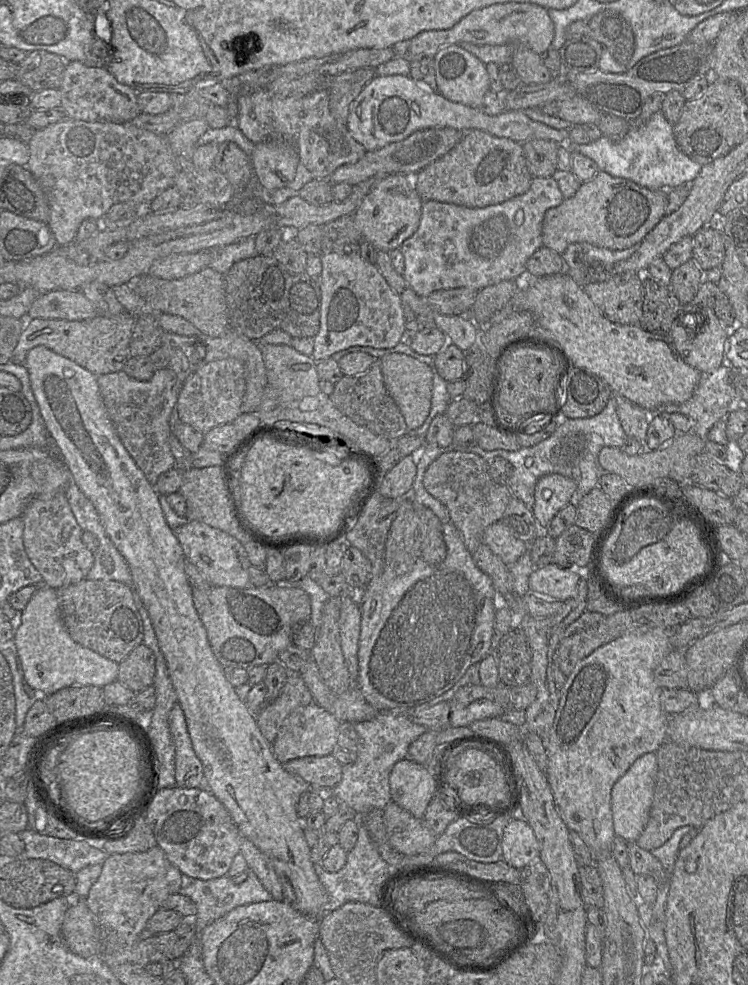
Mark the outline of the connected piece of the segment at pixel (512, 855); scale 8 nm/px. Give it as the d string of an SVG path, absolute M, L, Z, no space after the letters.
M519 814L504 829L502 859L519 870L540 859L539 843L534 831Z

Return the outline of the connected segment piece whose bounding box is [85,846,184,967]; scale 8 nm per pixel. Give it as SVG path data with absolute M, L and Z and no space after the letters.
M155 846L146 852L108 855L102 872L92 885L85 902L97 920L100 940L100 956L109 967L130 963L133 946L146 933L148 920L161 908L162 903L172 894L179 893L184 875L166 857L164 851Z

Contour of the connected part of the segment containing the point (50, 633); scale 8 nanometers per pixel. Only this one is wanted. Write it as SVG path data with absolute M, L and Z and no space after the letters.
M47 585L37 589L15 625L14 644L24 682L42 696L70 686L104 686L118 677L119 663L79 645L70 637L61 620L57 589Z

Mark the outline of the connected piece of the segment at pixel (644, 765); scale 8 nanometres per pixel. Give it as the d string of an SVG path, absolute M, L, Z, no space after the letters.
M650 752L639 757L614 784L611 791L611 810L616 836L626 842L637 841L649 819L657 775L657 755Z

